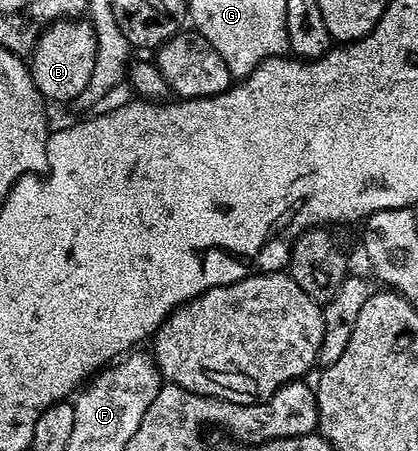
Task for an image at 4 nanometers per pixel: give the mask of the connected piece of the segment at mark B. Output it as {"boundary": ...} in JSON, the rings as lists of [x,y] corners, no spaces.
{"boundary":[[[81,17],[64,18],[46,27],[29,55],[30,75],[47,103],[73,103],[74,98],[88,88],[88,80],[92,80],[98,37],[94,34],[93,25],[89,21],[82,21],[86,20]]]}

